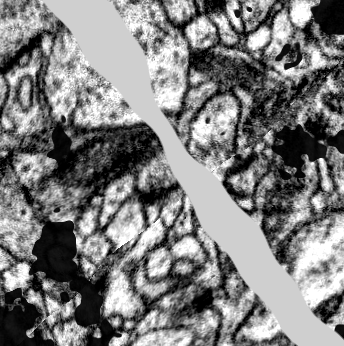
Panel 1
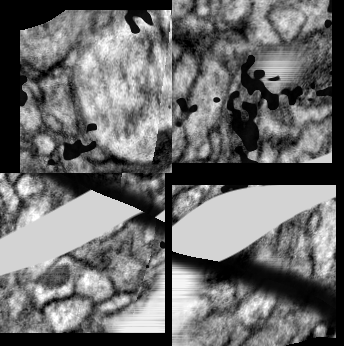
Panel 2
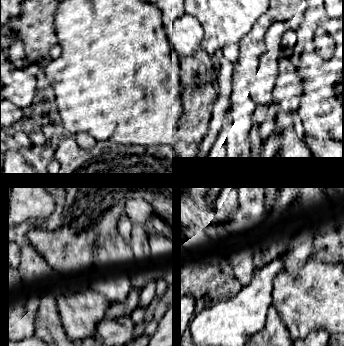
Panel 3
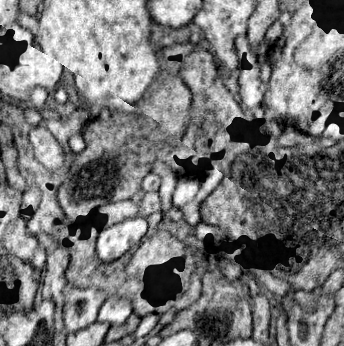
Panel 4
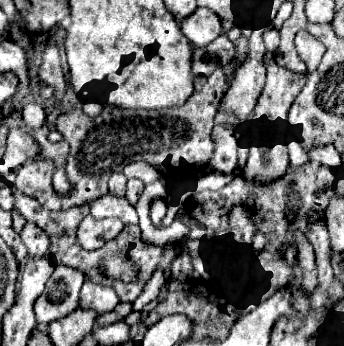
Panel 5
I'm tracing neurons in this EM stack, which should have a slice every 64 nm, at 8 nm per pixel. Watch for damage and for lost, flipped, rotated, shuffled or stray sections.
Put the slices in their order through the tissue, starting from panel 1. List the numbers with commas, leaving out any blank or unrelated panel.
1, 2, 5, 3, 4

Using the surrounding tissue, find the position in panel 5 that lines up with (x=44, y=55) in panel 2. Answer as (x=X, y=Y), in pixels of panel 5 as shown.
(x=42, y=12)

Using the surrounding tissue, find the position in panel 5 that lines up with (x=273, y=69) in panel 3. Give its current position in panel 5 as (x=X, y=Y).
(x=262, y=75)

